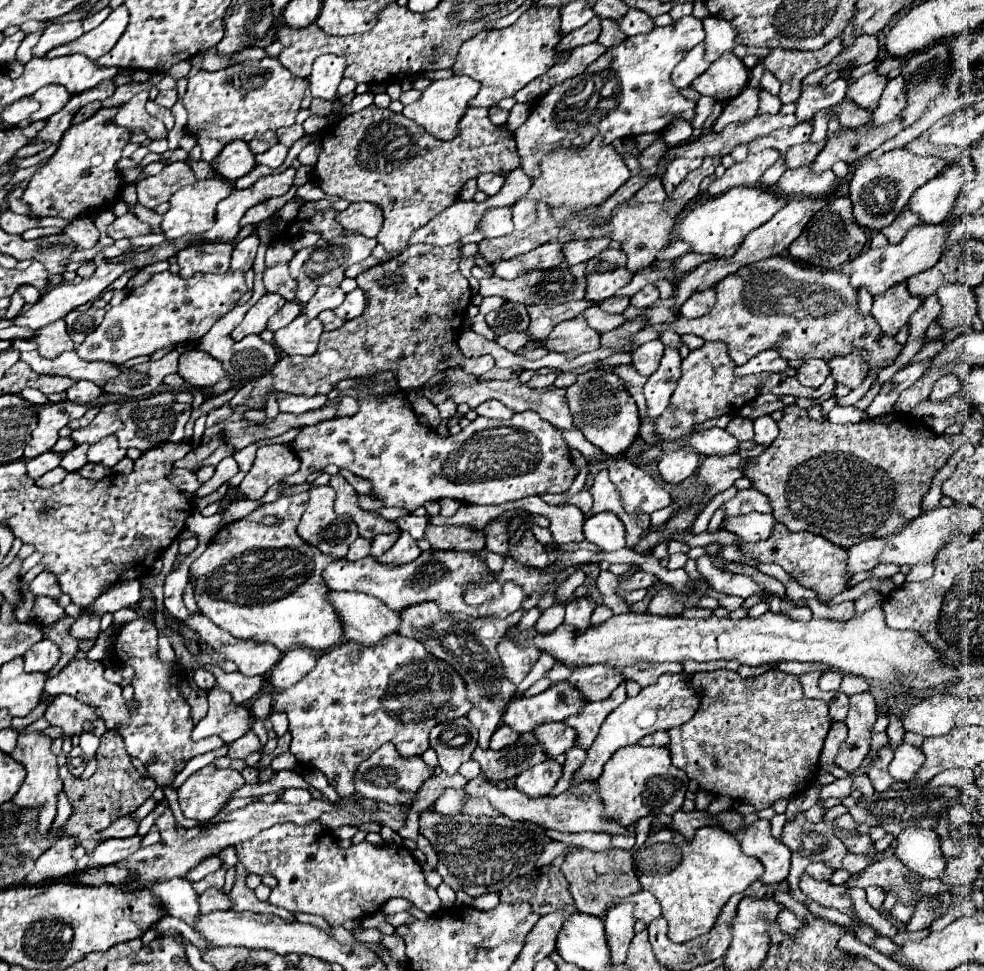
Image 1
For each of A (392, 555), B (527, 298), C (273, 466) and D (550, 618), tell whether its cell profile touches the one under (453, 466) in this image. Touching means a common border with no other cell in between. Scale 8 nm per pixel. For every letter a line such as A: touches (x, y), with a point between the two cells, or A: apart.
A: apart
B: apart
C: touches (299, 462)
D: apart

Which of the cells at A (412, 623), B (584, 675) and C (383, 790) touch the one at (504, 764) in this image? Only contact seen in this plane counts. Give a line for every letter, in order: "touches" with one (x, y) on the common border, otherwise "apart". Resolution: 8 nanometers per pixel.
A: touches (483, 748)
B: apart
C: apart

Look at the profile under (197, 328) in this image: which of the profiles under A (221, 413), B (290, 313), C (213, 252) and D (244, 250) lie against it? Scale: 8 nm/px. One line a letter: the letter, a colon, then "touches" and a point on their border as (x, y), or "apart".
A: apart
B: apart
C: touches (204, 272)
D: touches (237, 269)

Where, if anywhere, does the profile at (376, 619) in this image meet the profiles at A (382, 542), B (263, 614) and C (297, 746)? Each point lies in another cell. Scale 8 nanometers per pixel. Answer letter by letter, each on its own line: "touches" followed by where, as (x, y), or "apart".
A: apart
B: touches (335, 613)
C: touches (369, 644)

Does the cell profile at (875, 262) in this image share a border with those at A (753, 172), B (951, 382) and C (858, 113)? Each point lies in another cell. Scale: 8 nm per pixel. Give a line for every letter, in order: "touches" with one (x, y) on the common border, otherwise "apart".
A: apart
B: apart
C: apart

